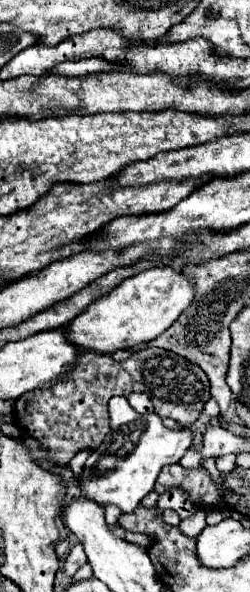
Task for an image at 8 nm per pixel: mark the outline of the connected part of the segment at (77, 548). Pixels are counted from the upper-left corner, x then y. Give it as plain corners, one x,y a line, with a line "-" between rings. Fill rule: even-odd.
78,543
78,545
74,545
72,549
70,549
70,553
68,553
68,557
66,557
66,561
64,561
64,573
66,575
74,575
74,571
76,569
80,569
82,565
86,565
88,561
86,561
86,555
84,555
84,549
82,549
82,545

